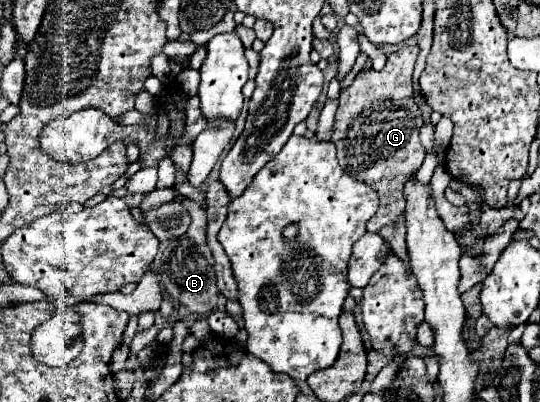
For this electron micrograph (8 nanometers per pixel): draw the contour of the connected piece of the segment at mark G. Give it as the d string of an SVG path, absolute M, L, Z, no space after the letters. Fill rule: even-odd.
M403 46L387 58L381 72L373 68L361 70L355 82L339 96L339 108L331 134L339 166L349 176L367 182L381 200L377 214L367 222L367 232L377 232L401 216L405 208L403 186L425 160L425 150L419 140L423 118L413 100L413 66L417 56L419 46Z

